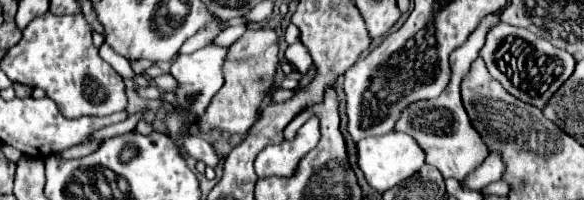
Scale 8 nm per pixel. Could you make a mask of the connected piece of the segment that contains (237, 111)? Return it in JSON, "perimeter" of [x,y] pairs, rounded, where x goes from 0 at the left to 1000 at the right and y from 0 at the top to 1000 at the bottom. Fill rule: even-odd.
{"perimeter":[[[423,145],[423,165],[406,195],[392,245],[382,315],[382,435],[361,495],[351,575],[341,605],[344,665],[361,655],[399,655],[420,665],[443,595],[443,535],[457,485],[464,425],[471,415],[474,355],[474,255],[478,205],[467,145]]]}

